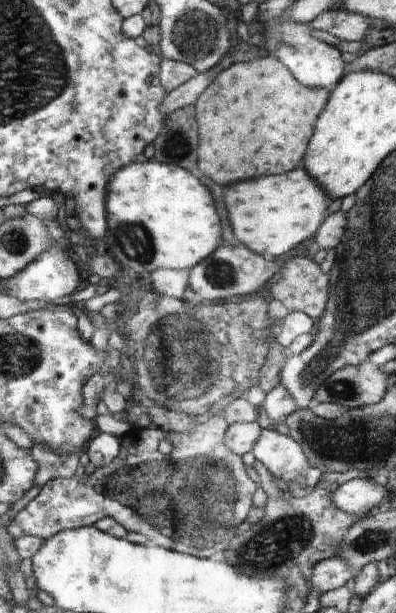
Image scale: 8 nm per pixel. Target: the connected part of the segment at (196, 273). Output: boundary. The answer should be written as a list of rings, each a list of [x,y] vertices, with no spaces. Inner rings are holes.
[[[219,246],[204,261],[190,269],[189,286],[196,296],[206,300],[230,300],[232,296],[248,296],[264,294],[264,284],[276,274],[278,266],[274,260],[264,260],[264,256],[250,252],[248,248],[240,246]]]

